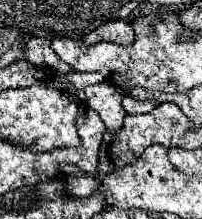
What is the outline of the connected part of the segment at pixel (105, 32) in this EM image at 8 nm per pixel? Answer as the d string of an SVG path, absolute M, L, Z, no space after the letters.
M115 20L115 22L107 22L103 26L99 26L97 30L89 32L83 42L85 44L95 44L95 42L115 42L121 46L131 46L135 42L135 32L131 28L131 24L127 20Z

